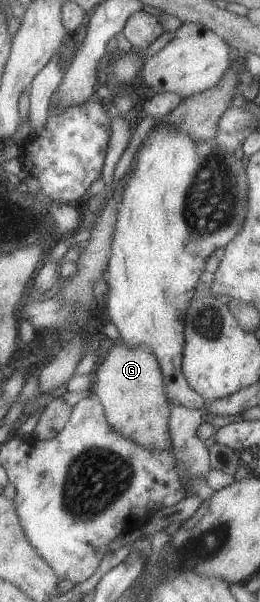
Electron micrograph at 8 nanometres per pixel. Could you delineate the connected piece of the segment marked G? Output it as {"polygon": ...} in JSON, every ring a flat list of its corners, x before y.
{"polygon":[[121,341,109,343,107,356,93,369,91,391,99,398,107,423,121,437,144,447,151,453,170,450,168,430,169,401,162,380,162,365,142,346,128,348]]}

